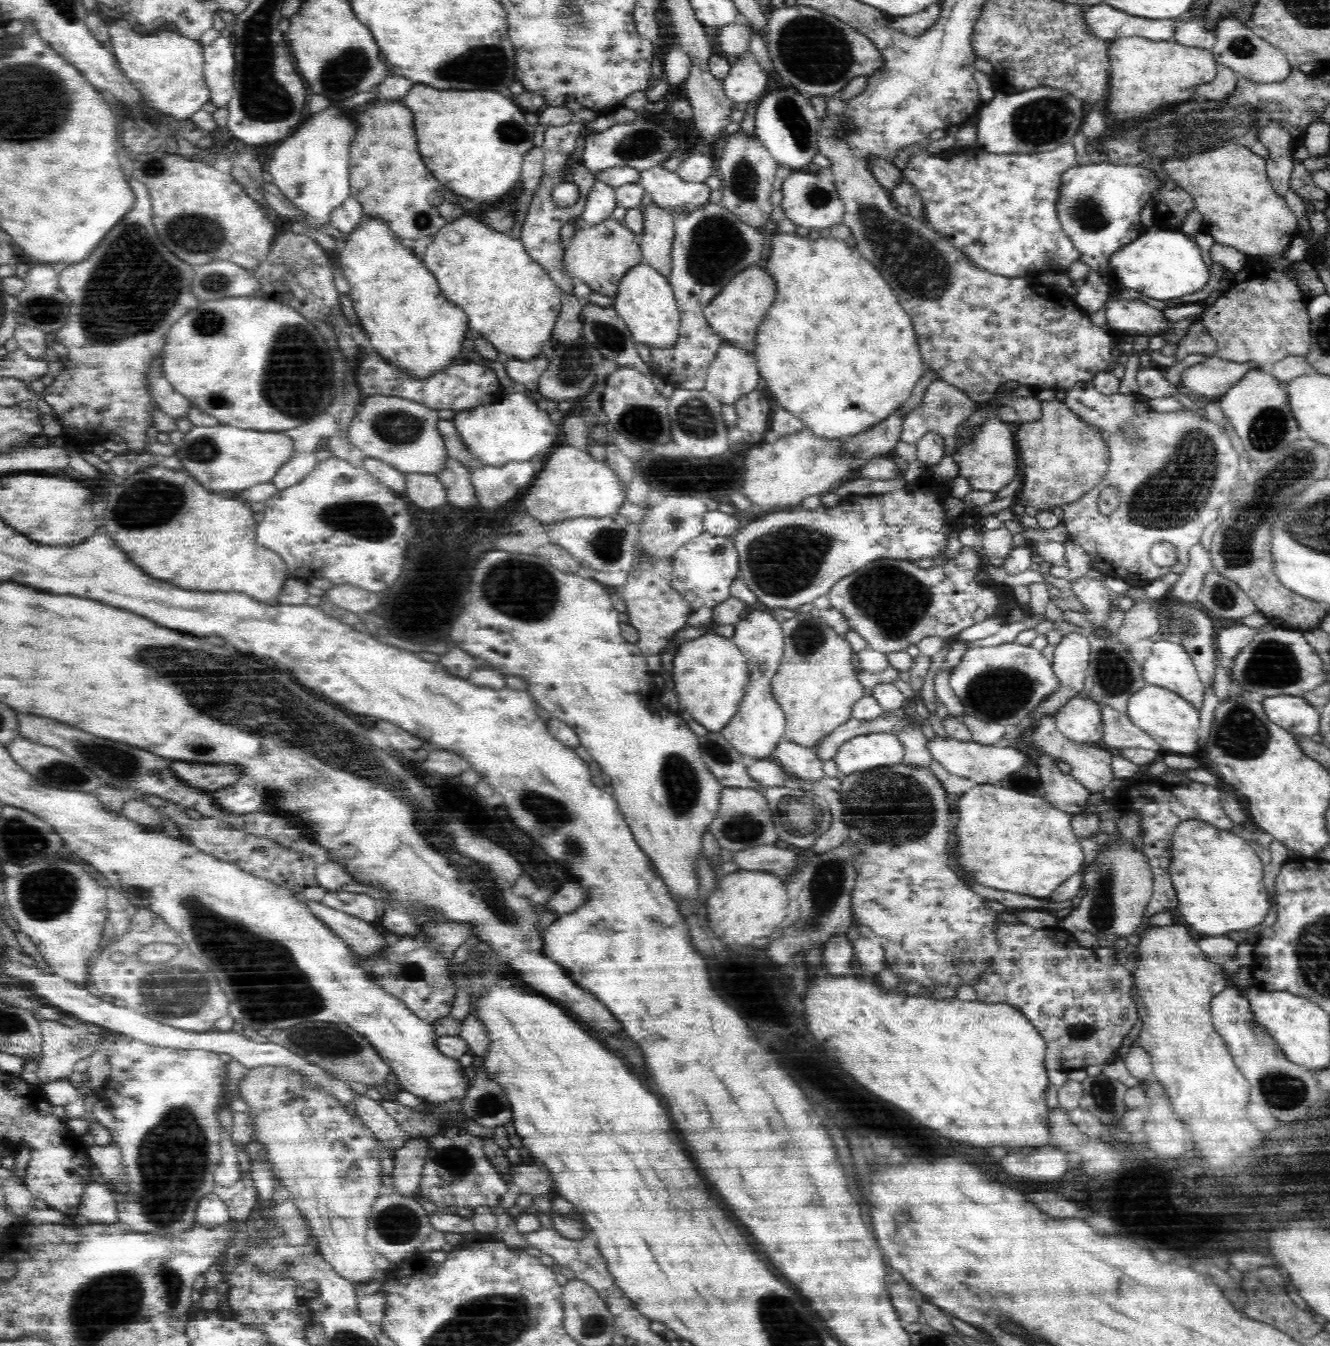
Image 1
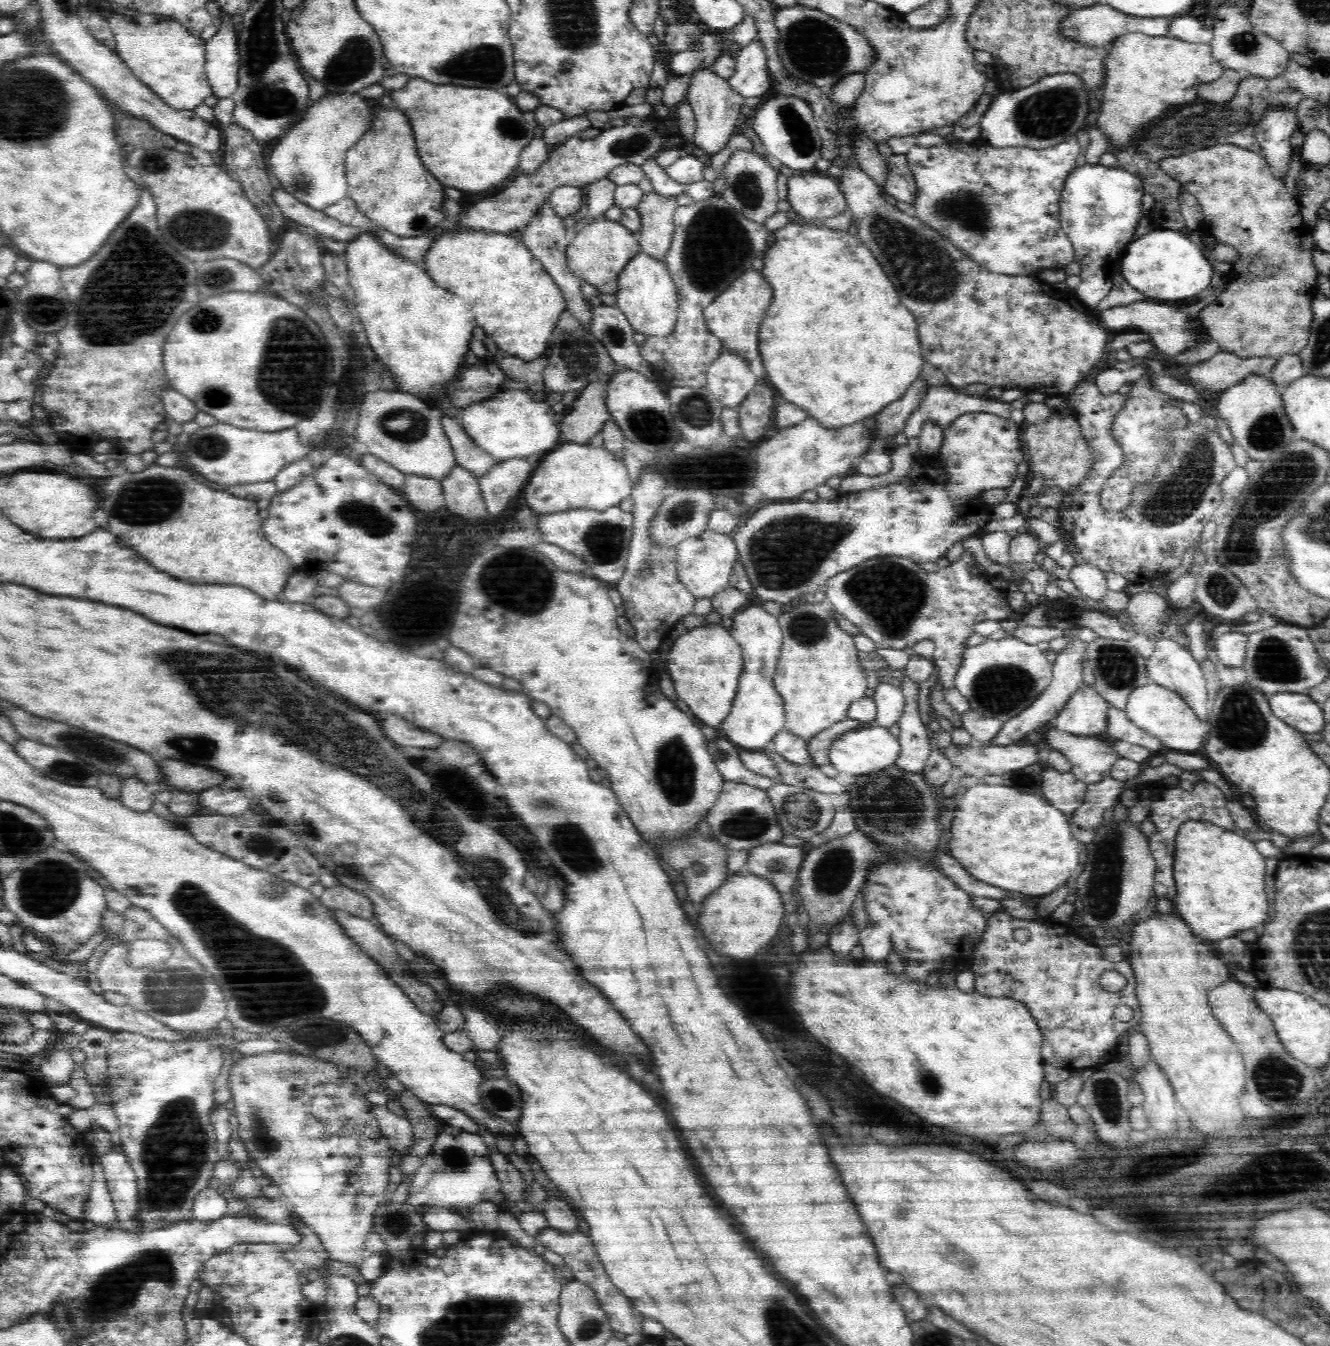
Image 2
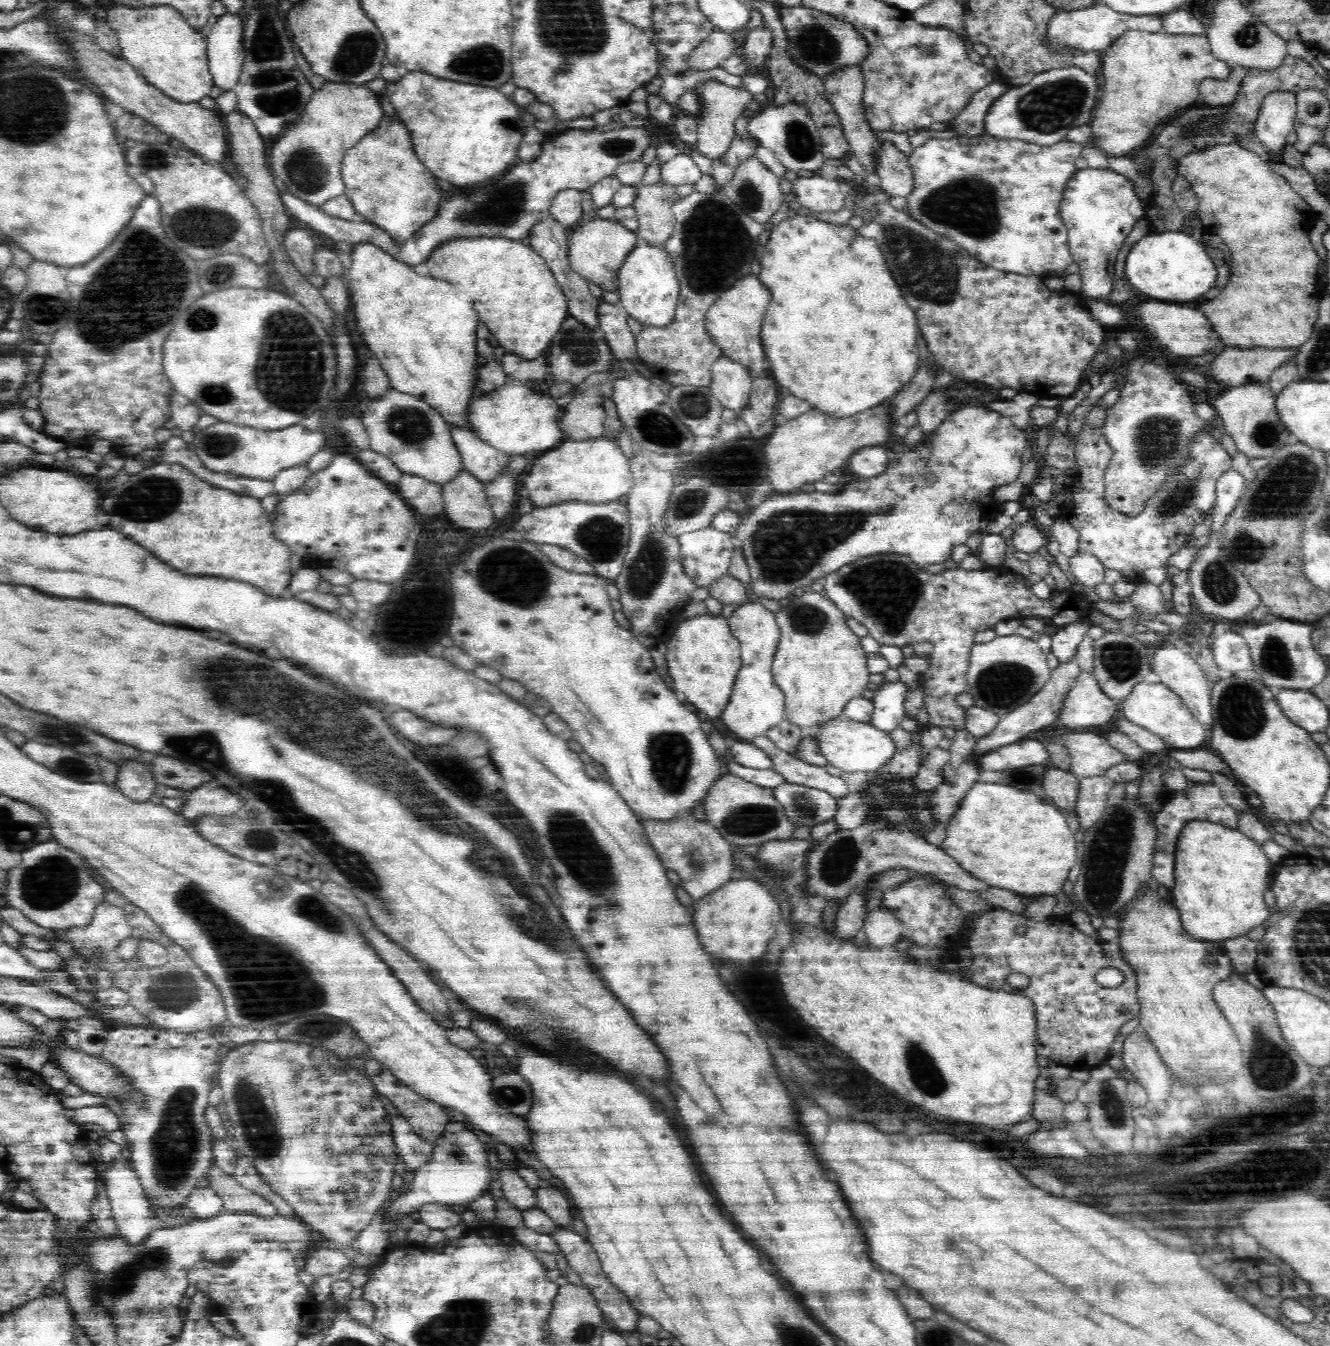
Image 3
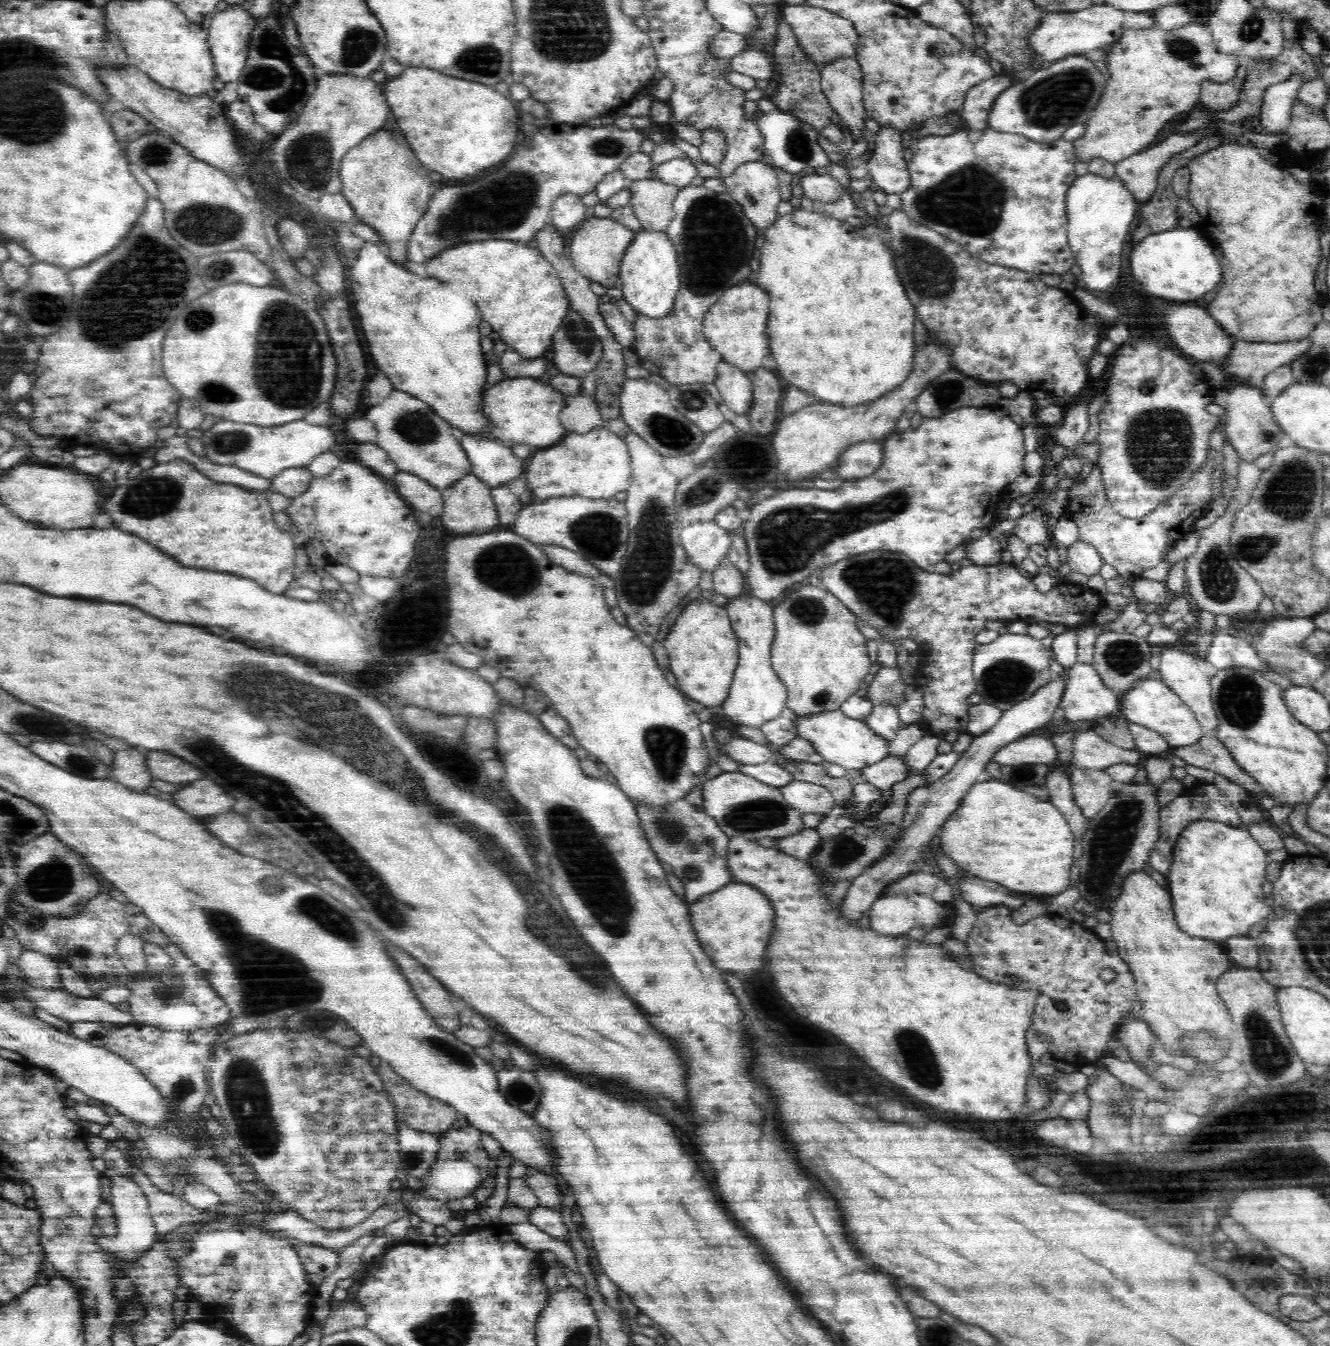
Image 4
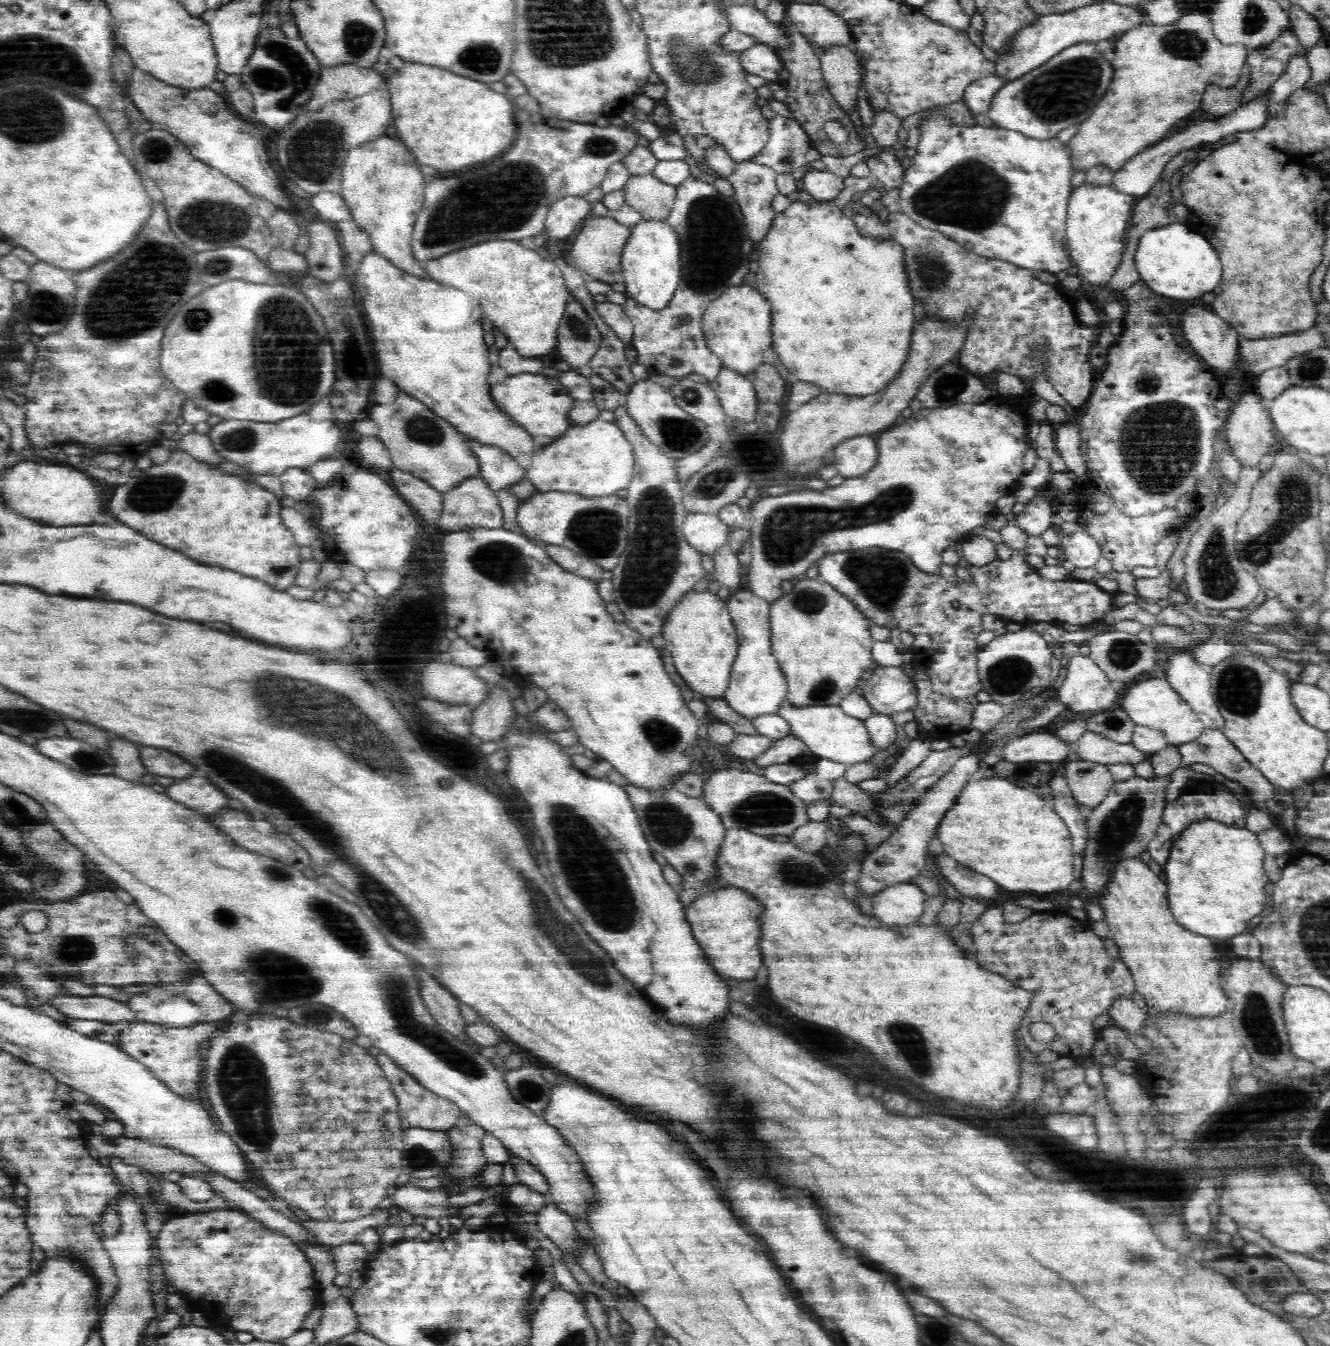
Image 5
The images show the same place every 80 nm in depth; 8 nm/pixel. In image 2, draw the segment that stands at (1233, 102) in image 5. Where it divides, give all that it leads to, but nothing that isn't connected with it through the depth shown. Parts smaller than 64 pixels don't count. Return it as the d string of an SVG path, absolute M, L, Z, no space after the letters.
M1225 69L1223 76L1198 85L1199 101L1228 102L1234 98L1240 82L1249 74L1245 70Z

